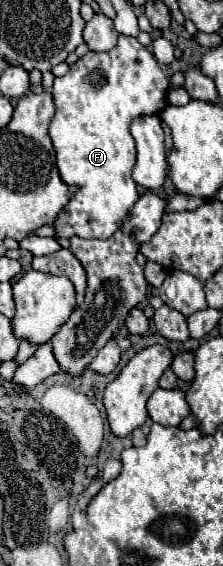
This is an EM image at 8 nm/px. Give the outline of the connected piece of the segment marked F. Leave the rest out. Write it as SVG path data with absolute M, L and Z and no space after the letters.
M120 35L114 49L96 53L88 51L74 65L70 65L64 77L54 79L52 97L56 103L56 113L50 123L50 137L56 151L56 167L60 179L66 185L74 185L76 193L66 203L66 207L54 219L54 237L72 235L84 239L108 239L128 217L128 209L138 201L138 185L132 181L132 167L136 163L136 147L130 135L130 123L140 115L156 115L166 107L168 77L154 55L140 45L134 37Z

